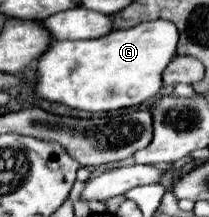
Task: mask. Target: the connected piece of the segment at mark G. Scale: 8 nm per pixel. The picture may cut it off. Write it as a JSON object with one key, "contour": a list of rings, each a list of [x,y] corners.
{"contour":[[[167,20],[141,22],[127,30],[115,30],[95,40],[53,40],[39,56],[33,94],[87,112],[109,112],[137,106],[161,90],[161,74],[175,56],[179,34]]]}

